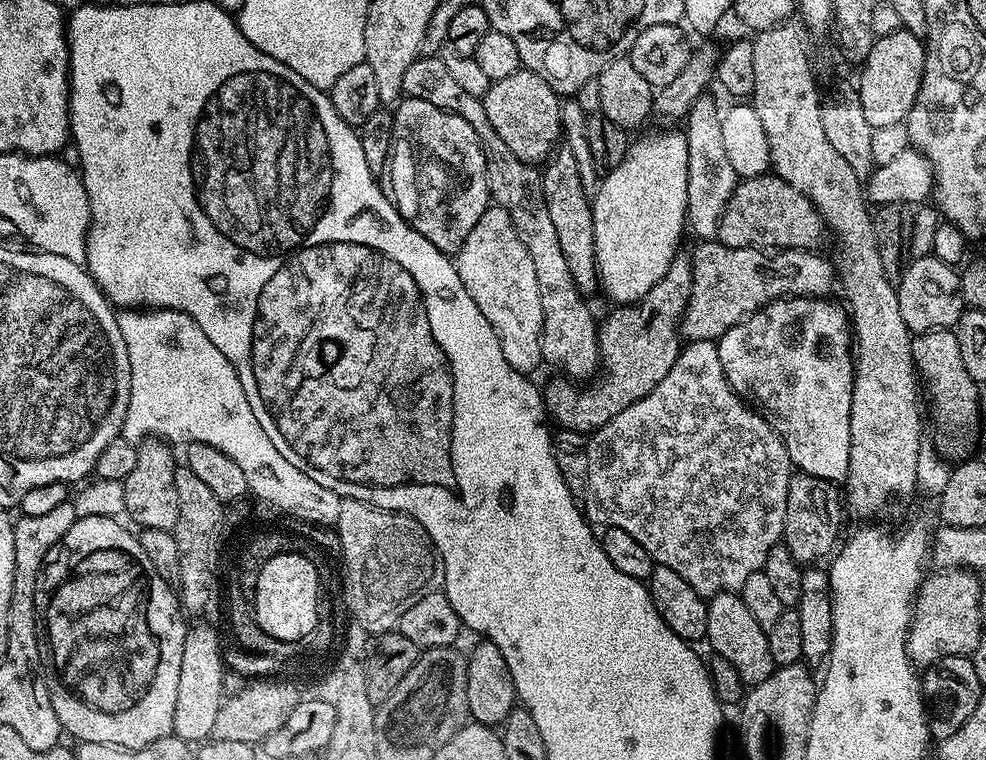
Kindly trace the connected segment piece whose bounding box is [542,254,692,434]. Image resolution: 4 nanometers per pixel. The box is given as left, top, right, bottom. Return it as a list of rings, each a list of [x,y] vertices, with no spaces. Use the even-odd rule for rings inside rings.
[[[677,254],[670,262],[670,270],[666,270],[664,277],[642,300],[613,307],[613,312],[598,324],[602,361],[598,378],[587,386],[581,386],[568,378],[559,378],[543,385],[542,395],[547,415],[551,419],[553,416],[560,428],[591,434],[606,426],[610,418],[622,414],[626,406],[634,406],[634,402],[646,398],[646,394],[650,394],[650,390],[654,390],[654,386],[658,386],[666,374],[670,374],[670,366],[674,366],[680,357],[680,322],[684,318],[691,289],[691,255]]]

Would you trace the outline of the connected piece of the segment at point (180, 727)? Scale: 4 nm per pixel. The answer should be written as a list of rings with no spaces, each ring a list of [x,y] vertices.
[[[196,624],[187,629],[182,646],[182,670],[178,673],[178,698],[174,701],[172,732],[189,742],[203,742],[214,733],[214,717],[224,700],[224,668],[226,656],[221,650],[220,636],[208,624]]]

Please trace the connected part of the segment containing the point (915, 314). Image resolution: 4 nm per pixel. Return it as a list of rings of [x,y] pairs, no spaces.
[[[934,255],[912,260],[909,265],[899,273],[896,284],[898,310],[902,310],[902,322],[906,322],[909,332],[919,334],[939,328],[955,329],[959,316],[966,309],[964,293],[960,290],[961,273]]]

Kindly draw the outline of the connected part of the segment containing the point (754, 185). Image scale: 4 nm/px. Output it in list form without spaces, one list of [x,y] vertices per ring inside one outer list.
[[[775,174],[750,176],[737,183],[734,194],[720,219],[718,239],[731,248],[819,249],[820,239],[826,236],[826,225],[818,210],[804,193],[794,190]]]

